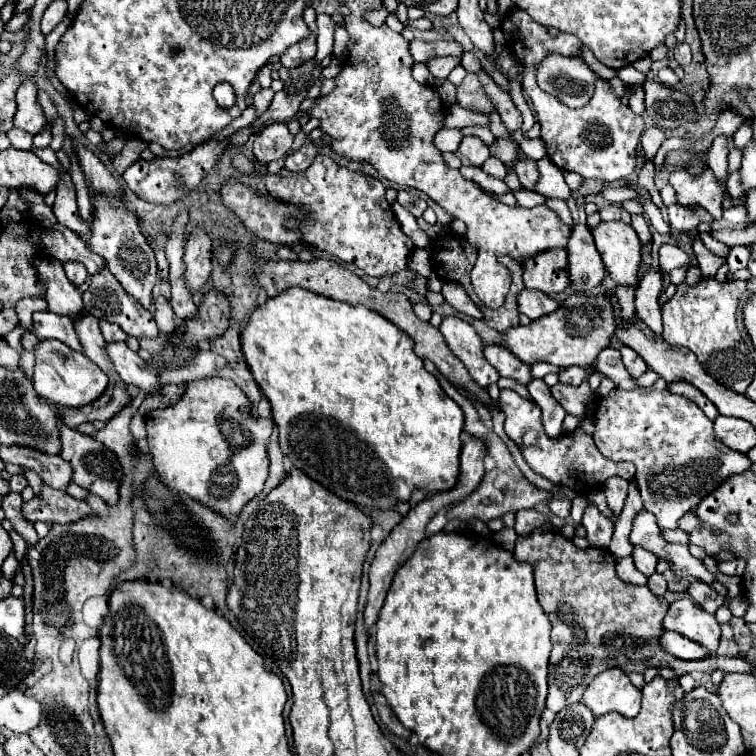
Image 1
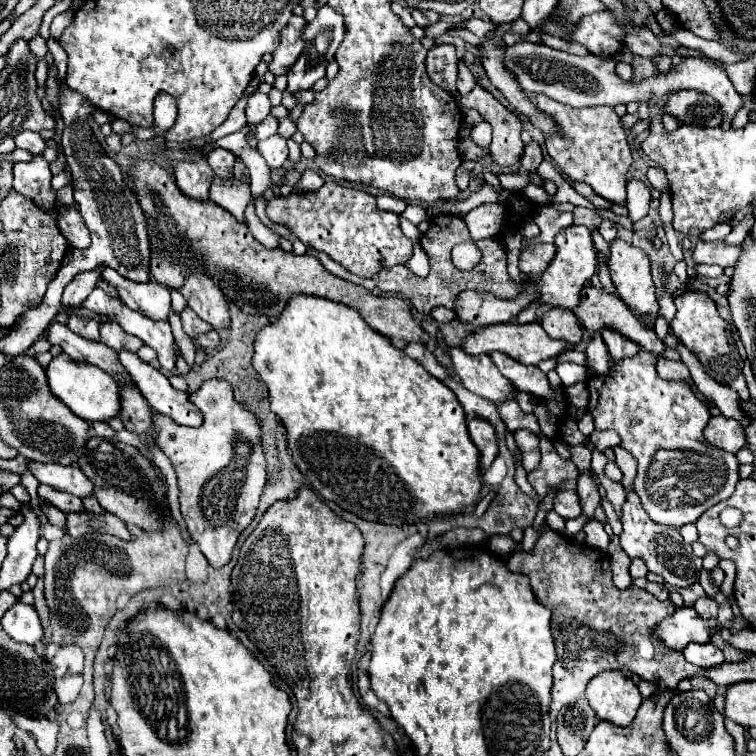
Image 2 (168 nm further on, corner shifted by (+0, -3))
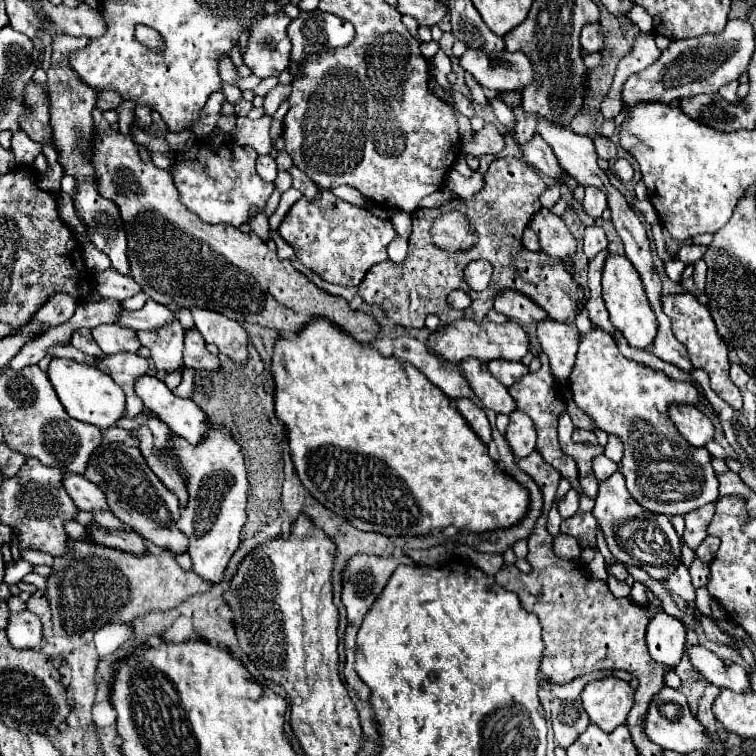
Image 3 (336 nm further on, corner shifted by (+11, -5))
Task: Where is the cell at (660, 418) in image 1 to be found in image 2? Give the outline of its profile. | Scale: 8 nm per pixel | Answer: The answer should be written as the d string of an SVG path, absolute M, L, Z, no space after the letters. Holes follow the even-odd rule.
M639 350L639 354L633 358L611 362L613 374L587 380L591 394L587 410L591 410L595 418L595 428L615 430L621 438L619 446L633 454L633 458L639 462L635 492L641 498L643 510L649 514L649 518L661 526L681 528L685 524L695 524L705 510L721 500L727 500L735 492L735 486L739 482L739 462L735 454L719 450L711 446L707 438L703 438L703 430L709 422L707 402L701 400L697 392L685 382L661 380L655 370L655 362L657 356L645 350Z

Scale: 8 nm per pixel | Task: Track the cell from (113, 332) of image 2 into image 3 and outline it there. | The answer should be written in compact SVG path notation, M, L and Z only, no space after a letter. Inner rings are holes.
M100 324L90 330L94 342L102 348L104 354L116 354L116 352L138 352L142 346L136 332L130 328L124 328L120 324Z

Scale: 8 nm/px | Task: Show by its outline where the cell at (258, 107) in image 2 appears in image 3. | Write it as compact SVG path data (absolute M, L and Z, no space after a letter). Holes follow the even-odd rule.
M222 82L222 86L220 86L220 92L226 96L226 100L228 100L230 104L236 104L236 102L242 98L240 90L238 90L236 86L232 86L232 84L226 84L226 82Z

